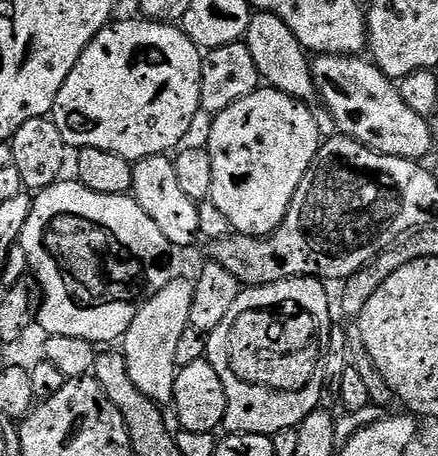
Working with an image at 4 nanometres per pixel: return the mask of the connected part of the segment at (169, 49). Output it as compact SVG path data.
M136 18L109 22L87 45L75 69L63 81L63 89L59 89L53 102L51 118L70 148L107 149L136 161L172 152L188 140L185 138L201 111L202 48L194 45L180 26Z

